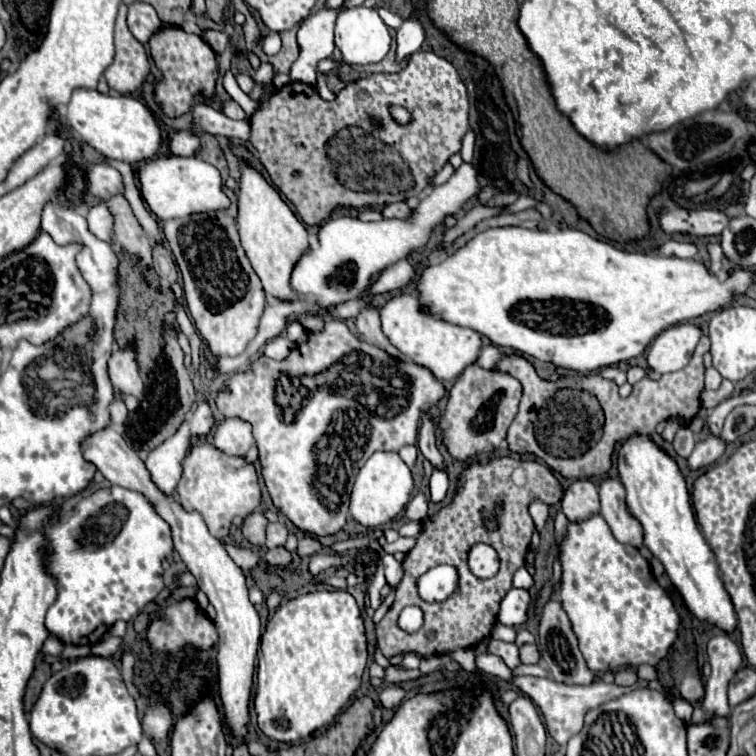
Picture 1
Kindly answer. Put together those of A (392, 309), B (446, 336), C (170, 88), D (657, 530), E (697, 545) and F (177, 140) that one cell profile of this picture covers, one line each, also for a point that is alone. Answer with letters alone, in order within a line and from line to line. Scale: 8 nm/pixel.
A B
C
D E
F

